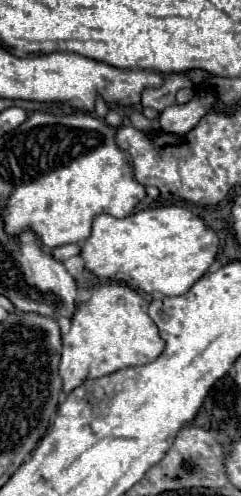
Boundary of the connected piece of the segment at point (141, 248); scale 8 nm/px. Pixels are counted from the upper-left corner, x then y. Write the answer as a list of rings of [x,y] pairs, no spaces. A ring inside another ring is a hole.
[[[182,206],[142,210],[126,218],[100,214],[94,218],[92,234],[82,244],[84,266],[102,280],[126,282],[128,286],[164,296],[180,296],[208,270],[218,250],[218,236],[204,222]]]

